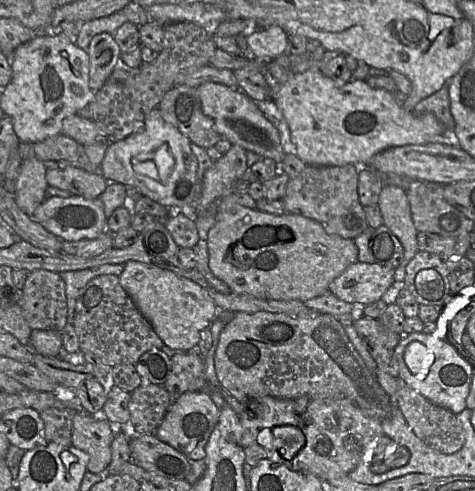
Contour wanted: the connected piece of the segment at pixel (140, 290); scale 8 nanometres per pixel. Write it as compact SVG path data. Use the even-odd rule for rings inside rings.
M128 261L120 284L164 344L176 352L195 352L201 332L209 329L219 309L206 289L174 272L137 261Z

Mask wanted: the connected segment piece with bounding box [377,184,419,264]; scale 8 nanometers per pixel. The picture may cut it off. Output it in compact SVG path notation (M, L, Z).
M385 184L377 203L384 225L400 240L404 247L401 264L408 264L418 248L418 231L414 226L406 191L396 185Z

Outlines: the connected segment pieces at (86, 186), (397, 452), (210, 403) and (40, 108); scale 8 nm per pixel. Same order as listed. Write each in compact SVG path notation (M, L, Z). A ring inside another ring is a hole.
M44 162L47 166L46 180L50 187L67 190L73 196L83 196L88 199L99 199L109 182L100 173L91 173L76 167L60 167L56 162Z
M394 441L389 442L382 449L381 454L374 458L375 448L366 448L360 458L359 464L369 464L374 473L384 473L405 466L410 460L409 450Z
M208 390L184 393L173 403L155 435L181 452L190 462L206 459L206 445L218 423L220 412Z
M61 31L34 37L18 46L9 59L12 66L12 79L7 87L3 87L1 107L5 116L12 119L15 133L22 143L42 142L62 133L64 120L77 114L95 98L95 92L90 88L88 53L73 44Z

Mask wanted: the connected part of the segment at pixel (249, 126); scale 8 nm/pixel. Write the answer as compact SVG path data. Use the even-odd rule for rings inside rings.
M216 83L201 84L197 87L197 92L203 113L214 121L216 130L222 138L233 146L258 154L262 158L270 158L277 164L283 162L286 154L281 144L280 133L253 99L240 89Z

